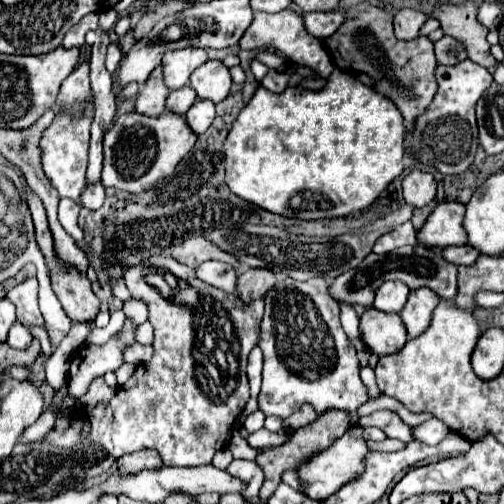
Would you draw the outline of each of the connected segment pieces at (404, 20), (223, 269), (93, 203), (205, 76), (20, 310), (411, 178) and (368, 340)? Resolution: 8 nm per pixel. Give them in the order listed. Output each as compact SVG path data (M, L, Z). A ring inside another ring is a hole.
M400 9L394 17L394 31L396 31L396 37L402 39L402 41L412 41L418 37L418 29L422 27L422 23L428 19L427 15L424 15L422 11L416 11L416 9Z
M206 261L196 269L196 277L202 279L204 283L222 289L226 293L236 293L236 281L238 273L234 267L222 261Z
M100 183L90 185L82 193L82 207L86 209L98 209L104 203L104 187Z
M210 59L192 73L190 85L194 87L200 99L210 99L214 103L220 103L230 91L232 77L222 61Z
M30 277L22 283L18 283L14 289L6 293L6 297L16 305L16 315L22 325L28 329L34 325L44 325L44 317L38 309L38 281L36 277Z
M412 171L402 181L404 201L412 207L426 207L436 197L436 181L432 173L426 171Z
M376 307L366 309L360 317L360 335L368 349L380 357L396 353L408 341L400 315L386 315L386 311L378 311Z

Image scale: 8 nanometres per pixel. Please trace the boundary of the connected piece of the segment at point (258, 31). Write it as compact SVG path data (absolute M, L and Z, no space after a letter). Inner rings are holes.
M290 9L280 11L280 13L254 13L252 25L246 29L244 37L240 39L240 47L246 49L246 51L252 51L252 49L280 51L294 65L310 67L320 77L328 77L332 73L332 69L334 69L324 43L320 39L308 35L306 29L304 29L304 17L300 13L296 13L296 11L290 11Z

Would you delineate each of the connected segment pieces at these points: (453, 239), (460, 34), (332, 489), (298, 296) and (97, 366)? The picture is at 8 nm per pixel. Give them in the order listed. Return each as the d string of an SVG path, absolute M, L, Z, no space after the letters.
M458 201L440 203L426 219L424 227L418 233L418 241L428 247L448 247L464 245L466 231L462 227L464 205Z
M474 1L464 3L436 3L432 9L434 19L440 21L444 35L458 39L464 47L468 57L482 65L498 65L498 61L490 55L490 45L486 41L488 29L478 23L478 5Z
M354 427L350 431L346 431L340 439L336 439L332 443L332 447L328 447L326 451L318 451L314 455L310 455L310 459L306 459L300 467L298 467L298 479L304 487L304 493L310 497L310 499L326 499L328 495L336 493L344 483L348 483L350 479L354 479L358 473L362 473L362 459L366 455L368 447L364 443L364 437L362 437L362 427Z
M286 277L264 295L264 303L266 311L258 341L264 353L258 409L264 415L288 419L304 403L310 403L318 413L328 409L350 413L354 427L358 423L356 409L368 401L368 391L360 379L356 351L342 331L340 307L328 295L328 283L322 277L308 281Z
M126 319L122 329L106 343L84 345L74 353L68 373L68 391L72 397L80 399L88 391L92 379L108 371L116 371L124 363L124 349L136 343L136 327L136 323Z

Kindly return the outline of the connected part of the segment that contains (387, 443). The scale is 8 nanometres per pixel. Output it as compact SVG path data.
M384 439L380 443L374 443L374 441L368 441L368 447L370 449L376 449L376 451L400 451L404 449L406 445L402 441L396 441L396 439Z

